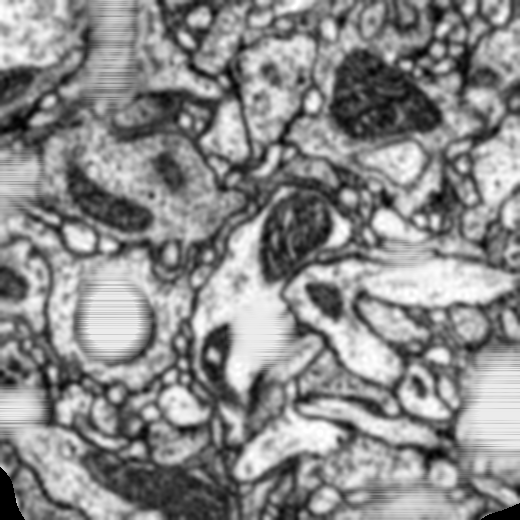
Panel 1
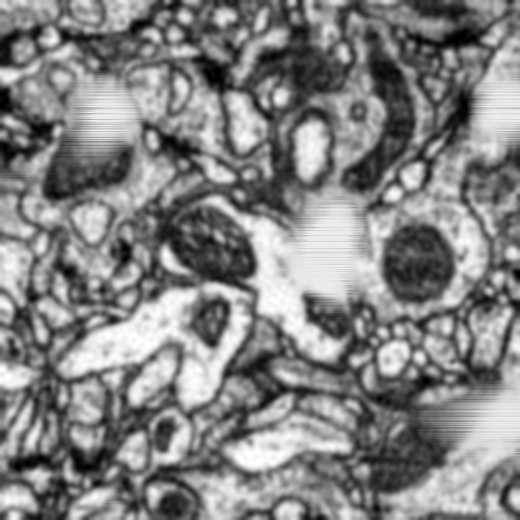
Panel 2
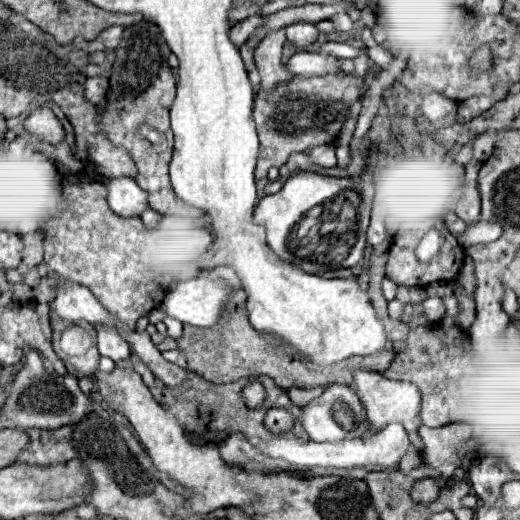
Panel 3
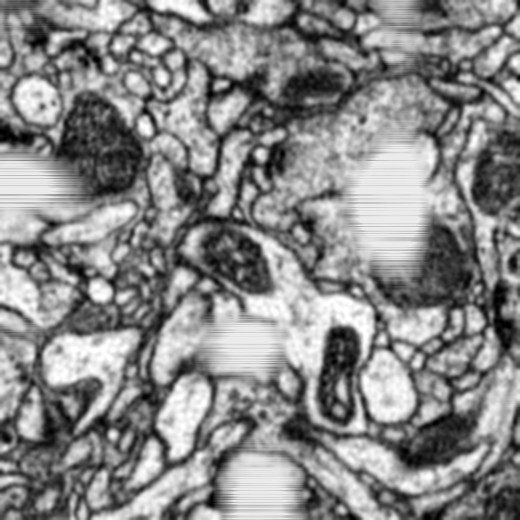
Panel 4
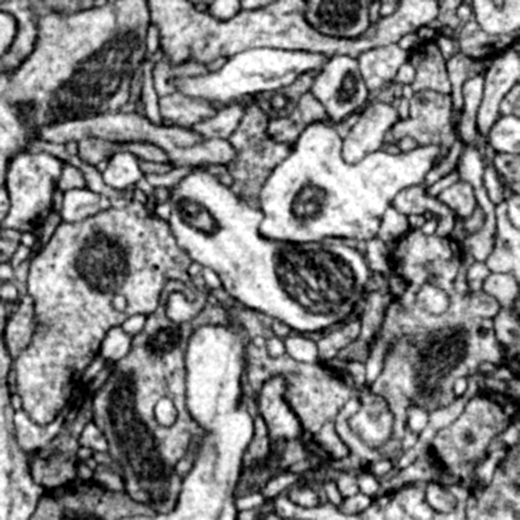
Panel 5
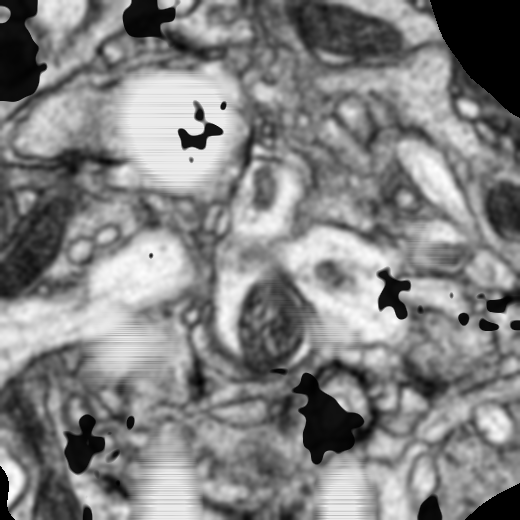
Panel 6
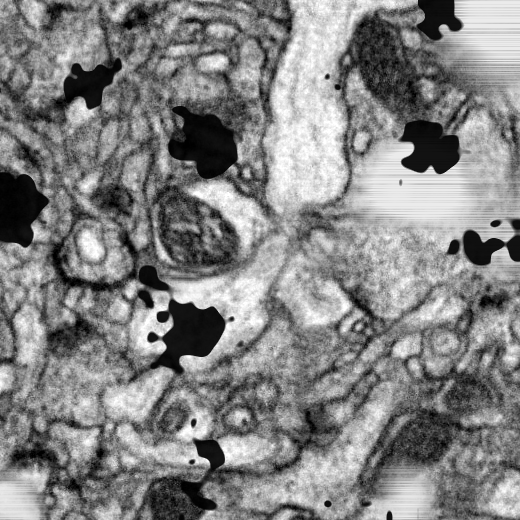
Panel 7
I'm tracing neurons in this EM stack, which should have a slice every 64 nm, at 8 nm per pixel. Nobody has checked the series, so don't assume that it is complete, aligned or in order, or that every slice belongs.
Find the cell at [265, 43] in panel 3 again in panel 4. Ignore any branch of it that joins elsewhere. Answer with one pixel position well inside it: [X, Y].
[235, 153]

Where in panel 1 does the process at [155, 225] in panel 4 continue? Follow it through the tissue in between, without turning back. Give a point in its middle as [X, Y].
[319, 170]

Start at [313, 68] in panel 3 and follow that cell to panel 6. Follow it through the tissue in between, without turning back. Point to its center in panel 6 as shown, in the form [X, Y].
[112, 399]

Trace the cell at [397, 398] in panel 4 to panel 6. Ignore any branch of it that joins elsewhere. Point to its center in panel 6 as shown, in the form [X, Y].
[265, 93]

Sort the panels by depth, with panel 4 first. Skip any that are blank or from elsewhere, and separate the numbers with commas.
4, 1, 2, 5, 6, 7, 3

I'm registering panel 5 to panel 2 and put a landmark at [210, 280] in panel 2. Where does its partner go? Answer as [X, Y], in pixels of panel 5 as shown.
[309, 238]

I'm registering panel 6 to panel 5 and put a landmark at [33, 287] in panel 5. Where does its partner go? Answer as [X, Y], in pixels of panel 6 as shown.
[126, 74]

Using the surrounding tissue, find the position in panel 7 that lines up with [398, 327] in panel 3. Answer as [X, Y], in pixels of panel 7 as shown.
[121, 327]

